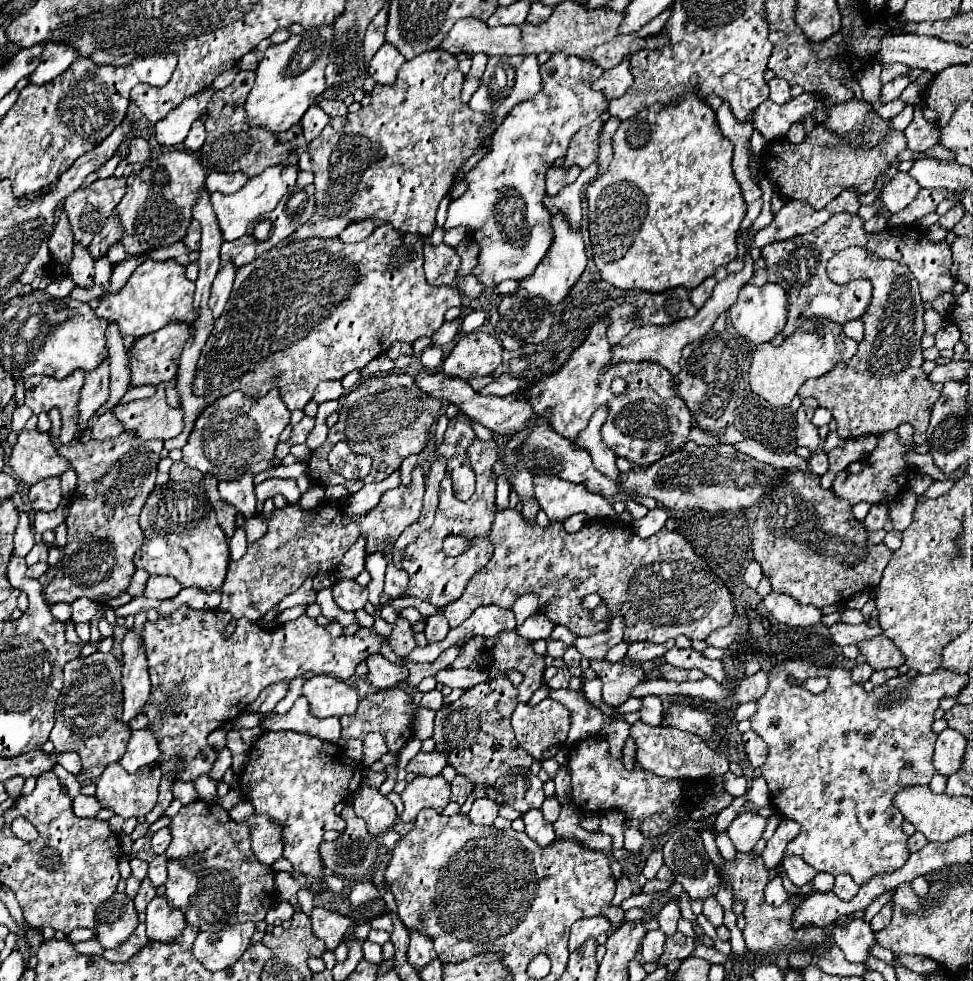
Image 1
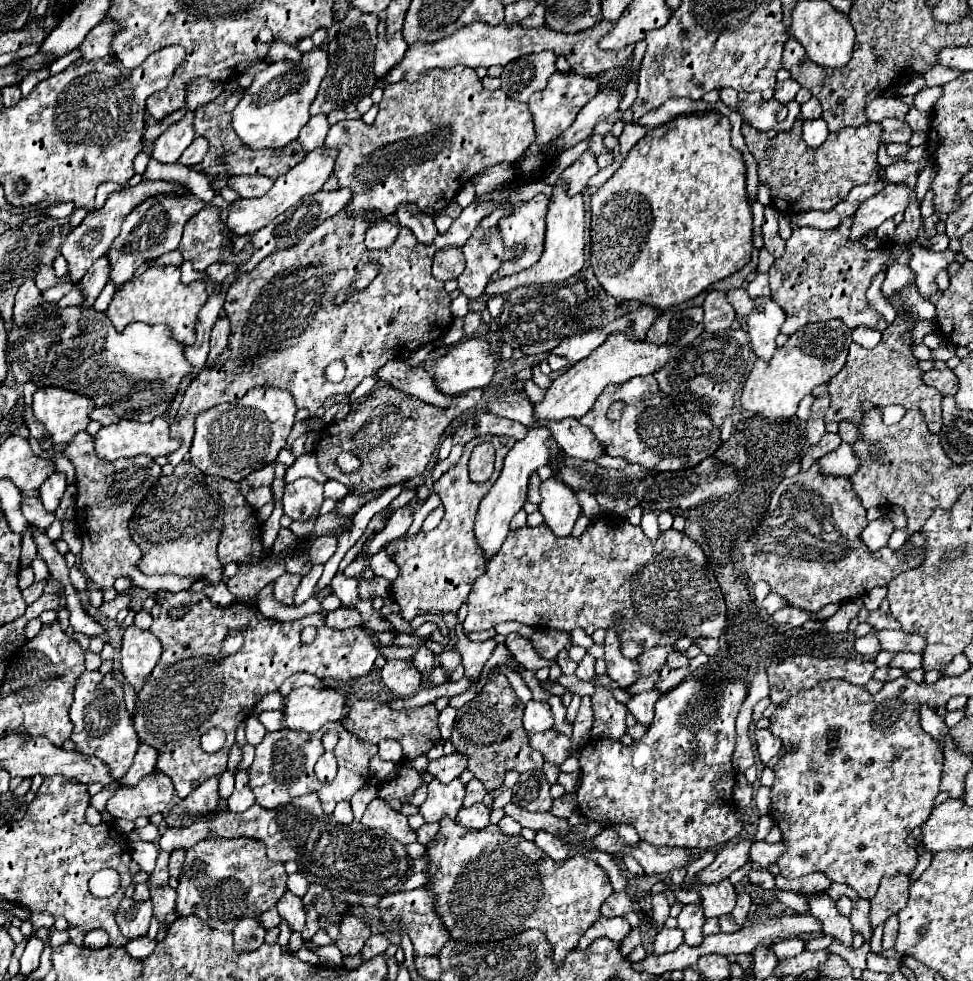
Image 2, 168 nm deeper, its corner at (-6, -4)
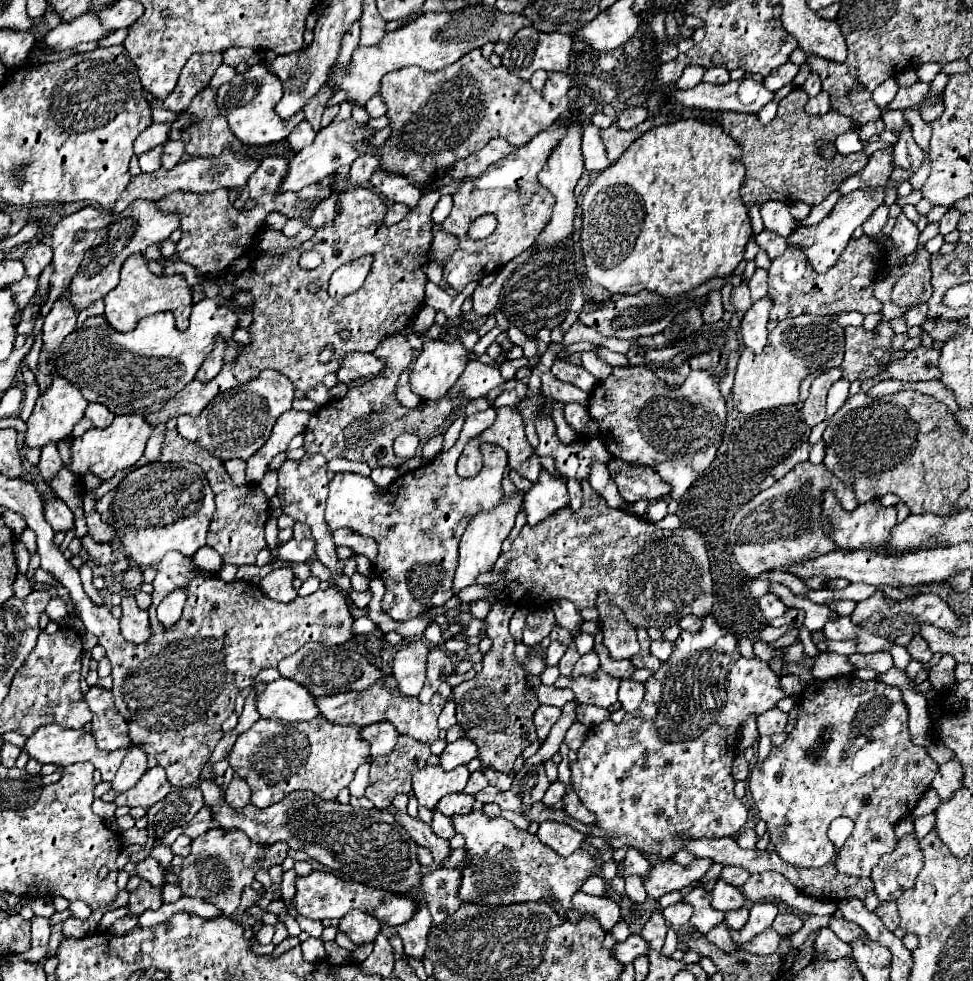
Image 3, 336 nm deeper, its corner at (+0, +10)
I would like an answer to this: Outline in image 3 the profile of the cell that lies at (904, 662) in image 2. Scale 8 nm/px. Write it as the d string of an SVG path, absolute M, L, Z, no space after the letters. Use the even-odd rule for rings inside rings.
M915 636L913 642L907 646L907 650L909 650L913 660L919 660L923 664L927 664L933 658L933 652L927 648L927 642L921 636Z

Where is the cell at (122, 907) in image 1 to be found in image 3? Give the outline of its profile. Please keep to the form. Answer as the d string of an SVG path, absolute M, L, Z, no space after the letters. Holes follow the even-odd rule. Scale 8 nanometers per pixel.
M141 880L139 888L131 892L129 896L129 908L131 914L143 914L145 910L157 910L163 904L161 898L161 888L151 888L151 884L147 884L147 880Z

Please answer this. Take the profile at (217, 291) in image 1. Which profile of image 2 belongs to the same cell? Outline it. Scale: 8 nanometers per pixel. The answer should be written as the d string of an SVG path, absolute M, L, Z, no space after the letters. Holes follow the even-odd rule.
M219 316L217 324L213 324L213 330L211 330L211 340L209 340L209 358L207 358L207 366L211 366L217 356L223 352L223 348L227 346L227 336L229 336L231 328L229 328L229 320L227 316Z

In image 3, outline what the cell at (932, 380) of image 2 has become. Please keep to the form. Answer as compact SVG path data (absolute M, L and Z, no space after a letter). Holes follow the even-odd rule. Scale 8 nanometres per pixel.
M915 348L905 354L901 360L893 360L885 371L879 376L861 382L861 390L867 392L878 382L886 379L900 380L903 382L917 382L939 380L941 372L937 368L939 352L933 348Z

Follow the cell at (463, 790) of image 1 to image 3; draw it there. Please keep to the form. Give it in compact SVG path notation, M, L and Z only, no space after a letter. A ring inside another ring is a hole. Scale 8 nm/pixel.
M477 770L475 774L471 774L471 778L469 778L469 782L467 782L467 786L465 786L465 794L477 794L479 790L488 786L488 780L481 770Z

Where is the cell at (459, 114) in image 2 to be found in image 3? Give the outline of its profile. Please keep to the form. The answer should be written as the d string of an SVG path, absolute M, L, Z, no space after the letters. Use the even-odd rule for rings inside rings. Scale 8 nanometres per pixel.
M471 50L439 72L423 72L415 66L399 68L385 74L381 86L393 128L391 138L381 148L359 144L359 150L363 154L379 152L379 168L421 184L433 176L443 176L457 158L479 152L491 138L501 136L513 146L527 144L551 122L569 114L567 92L571 86L573 80L567 72L551 72L545 88L537 92L507 68L491 66L481 50Z

